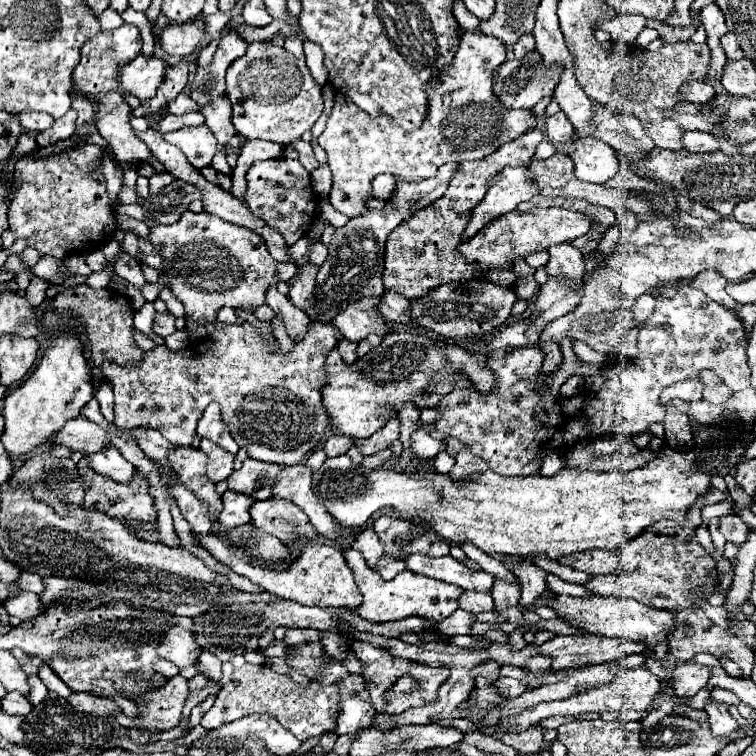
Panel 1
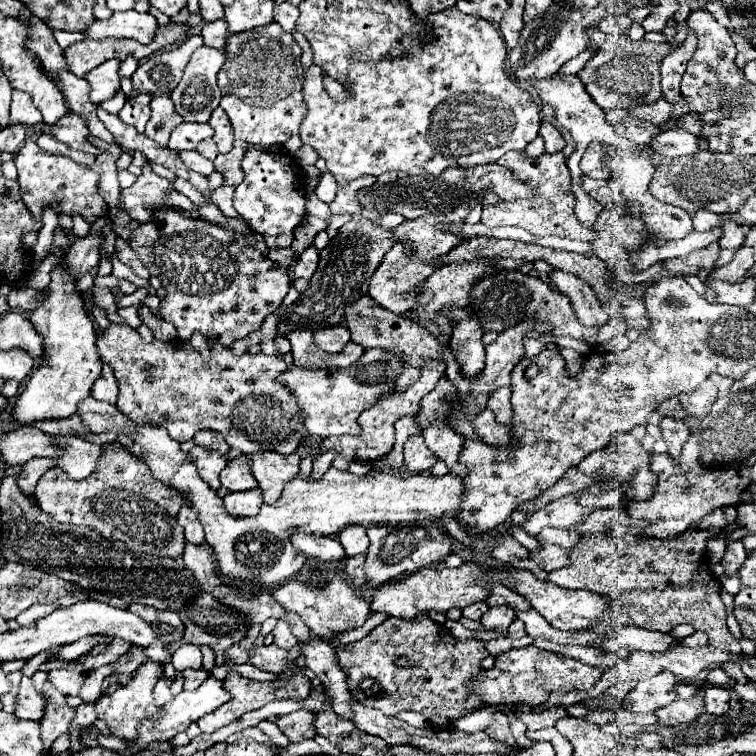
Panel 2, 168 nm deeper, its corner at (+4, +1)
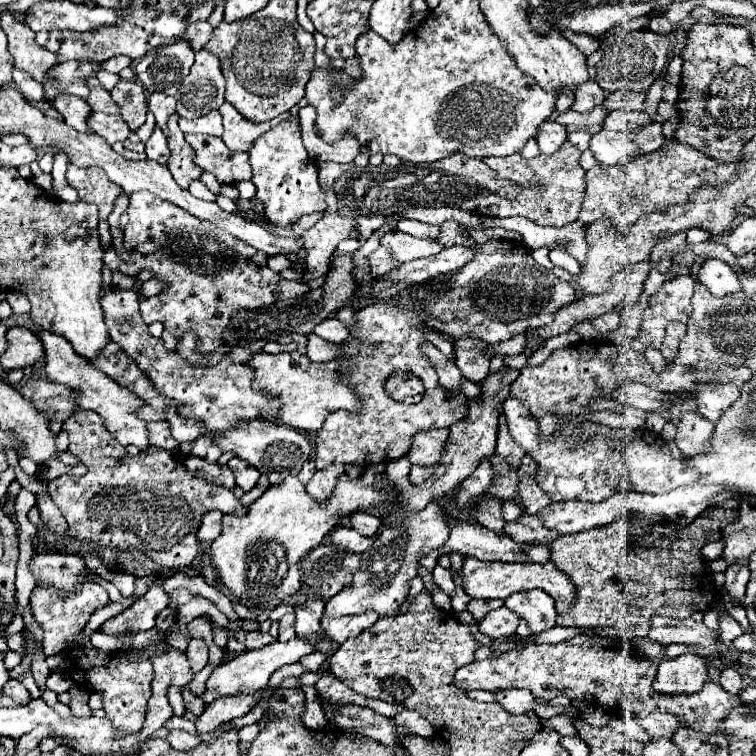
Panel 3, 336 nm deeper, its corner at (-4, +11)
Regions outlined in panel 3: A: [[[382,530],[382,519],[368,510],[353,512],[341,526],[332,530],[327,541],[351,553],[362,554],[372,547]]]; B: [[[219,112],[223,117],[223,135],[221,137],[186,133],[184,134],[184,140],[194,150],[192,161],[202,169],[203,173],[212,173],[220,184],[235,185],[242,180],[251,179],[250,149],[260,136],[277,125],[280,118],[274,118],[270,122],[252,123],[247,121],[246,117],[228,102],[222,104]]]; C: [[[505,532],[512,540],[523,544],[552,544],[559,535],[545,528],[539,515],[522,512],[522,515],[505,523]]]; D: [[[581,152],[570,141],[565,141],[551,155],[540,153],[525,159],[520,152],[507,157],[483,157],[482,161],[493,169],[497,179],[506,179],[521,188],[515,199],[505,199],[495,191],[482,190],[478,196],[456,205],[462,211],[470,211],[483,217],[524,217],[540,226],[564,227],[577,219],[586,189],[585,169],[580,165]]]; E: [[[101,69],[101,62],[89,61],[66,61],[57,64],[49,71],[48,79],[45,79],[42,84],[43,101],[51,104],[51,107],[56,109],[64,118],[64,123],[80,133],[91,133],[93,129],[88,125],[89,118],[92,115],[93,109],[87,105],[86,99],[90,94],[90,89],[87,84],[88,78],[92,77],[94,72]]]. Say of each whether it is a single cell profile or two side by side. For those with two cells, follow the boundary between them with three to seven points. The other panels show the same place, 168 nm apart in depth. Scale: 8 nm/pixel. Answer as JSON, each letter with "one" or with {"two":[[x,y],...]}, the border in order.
{"A":{"two":[[343,523],[355,528],[365,536],[375,533],[381,524]]},"B":{"two":[[221,137],[221,140],[228,148],[248,152]]},"C":"one","D":"one","E":{"two":[[84,100],[72,94],[60,94],[51,103]]}}

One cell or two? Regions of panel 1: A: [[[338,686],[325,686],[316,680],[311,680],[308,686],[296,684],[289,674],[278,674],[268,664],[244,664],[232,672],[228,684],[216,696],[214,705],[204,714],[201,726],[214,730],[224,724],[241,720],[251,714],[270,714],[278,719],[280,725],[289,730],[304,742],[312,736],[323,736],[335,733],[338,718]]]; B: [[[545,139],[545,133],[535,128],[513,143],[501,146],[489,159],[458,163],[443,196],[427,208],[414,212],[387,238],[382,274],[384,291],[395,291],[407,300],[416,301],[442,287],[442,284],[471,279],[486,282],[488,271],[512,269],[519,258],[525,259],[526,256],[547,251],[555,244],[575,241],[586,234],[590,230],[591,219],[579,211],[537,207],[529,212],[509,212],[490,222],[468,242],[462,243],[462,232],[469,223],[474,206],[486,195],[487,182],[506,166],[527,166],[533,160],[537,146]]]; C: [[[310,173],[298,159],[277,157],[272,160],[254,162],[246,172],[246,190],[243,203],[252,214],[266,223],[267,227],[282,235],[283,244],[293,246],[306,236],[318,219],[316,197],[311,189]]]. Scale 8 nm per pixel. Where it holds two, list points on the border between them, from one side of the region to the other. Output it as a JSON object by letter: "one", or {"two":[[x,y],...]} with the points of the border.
{"A":"one","B":{"two":[[461,242],[457,246],[457,251],[470,268],[473,278]]},"C":"one"}

